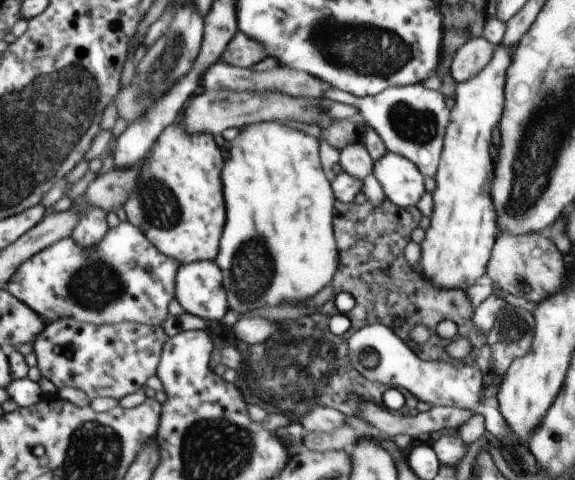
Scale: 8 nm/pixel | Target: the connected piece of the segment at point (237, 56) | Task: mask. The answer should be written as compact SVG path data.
M236 33L236 37L228 43L226 51L222 53L220 61L234 67L250 67L266 57L266 51L260 43L254 43L244 33Z

